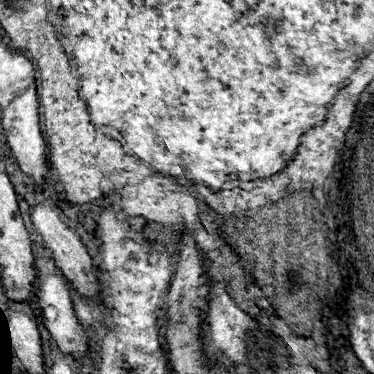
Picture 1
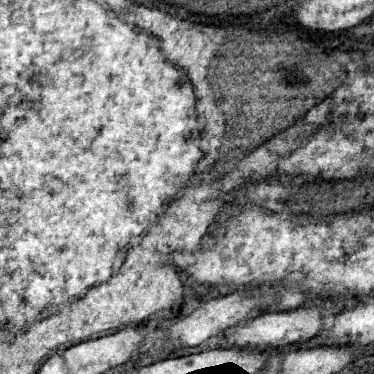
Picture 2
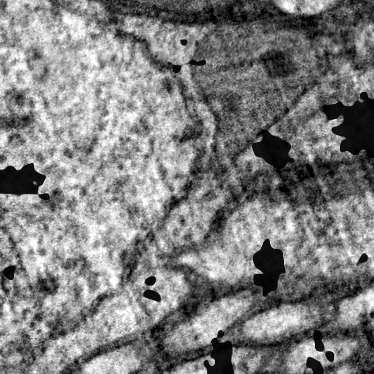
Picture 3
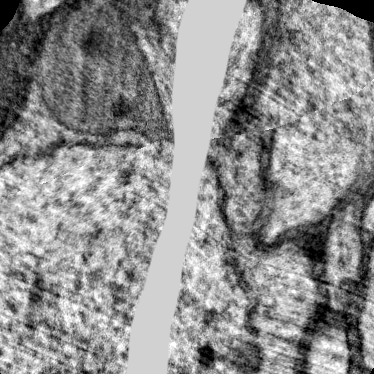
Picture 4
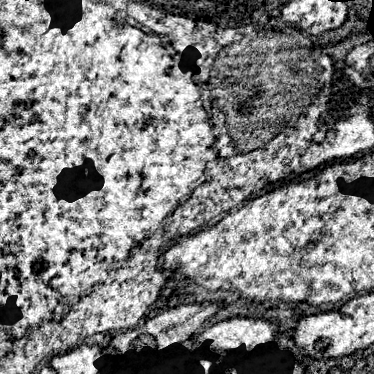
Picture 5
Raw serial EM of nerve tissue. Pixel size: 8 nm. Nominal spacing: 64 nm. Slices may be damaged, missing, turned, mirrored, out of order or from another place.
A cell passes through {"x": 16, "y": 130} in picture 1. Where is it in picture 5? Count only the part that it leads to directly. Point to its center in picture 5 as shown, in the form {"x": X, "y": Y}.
{"x": 77, "y": 367}

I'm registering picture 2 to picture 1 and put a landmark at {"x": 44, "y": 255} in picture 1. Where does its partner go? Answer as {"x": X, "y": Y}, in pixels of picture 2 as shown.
{"x": 232, "y": 336}

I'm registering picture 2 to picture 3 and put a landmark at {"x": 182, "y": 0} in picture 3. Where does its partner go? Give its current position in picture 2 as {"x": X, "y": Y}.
{"x": 203, "y": 1}

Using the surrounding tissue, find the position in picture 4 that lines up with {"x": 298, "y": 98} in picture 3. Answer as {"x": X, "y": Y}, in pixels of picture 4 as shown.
{"x": 139, "y": 44}

